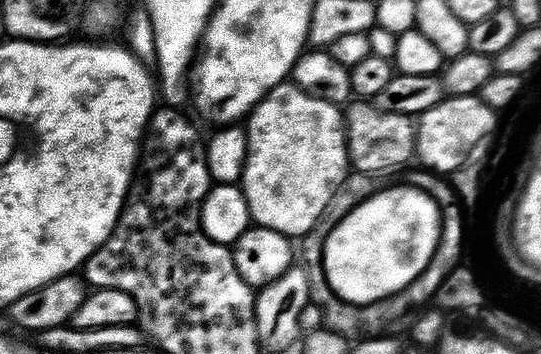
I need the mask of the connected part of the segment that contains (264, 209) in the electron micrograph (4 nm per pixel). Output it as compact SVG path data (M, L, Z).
M285 81L269 91L268 96L247 116L248 160L244 166L242 190L255 226L274 229L274 233L289 237L302 237L314 229L318 217L322 217L326 205L330 205L330 197L334 197L350 173L344 113L333 103L318 101L295 83Z

